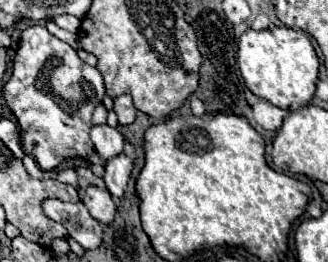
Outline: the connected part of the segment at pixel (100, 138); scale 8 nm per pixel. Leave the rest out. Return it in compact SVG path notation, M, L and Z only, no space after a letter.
M106 124L92 126L92 142L102 160L110 160L122 152L124 138L116 128L110 128Z

